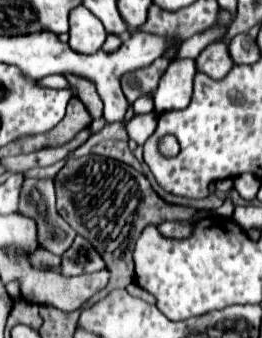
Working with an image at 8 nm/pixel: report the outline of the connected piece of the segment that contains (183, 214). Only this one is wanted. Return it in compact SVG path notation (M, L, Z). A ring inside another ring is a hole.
M81 156L67 160L67 164L55 176L57 210L67 224L99 252L107 264L109 284L105 288L125 288L133 282L133 248L141 230L147 224L161 224L165 220L191 220L197 210L191 206L167 204L151 188L145 174L129 164L103 158L103 156Z

